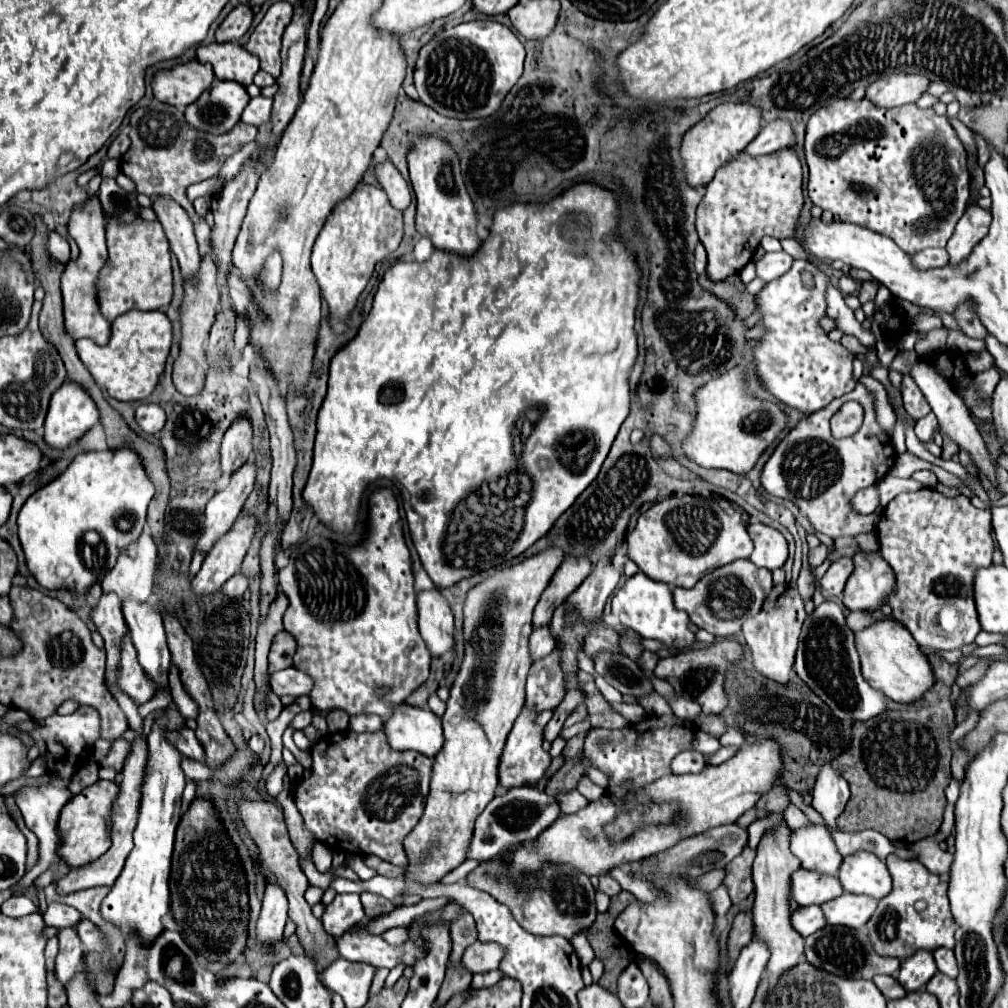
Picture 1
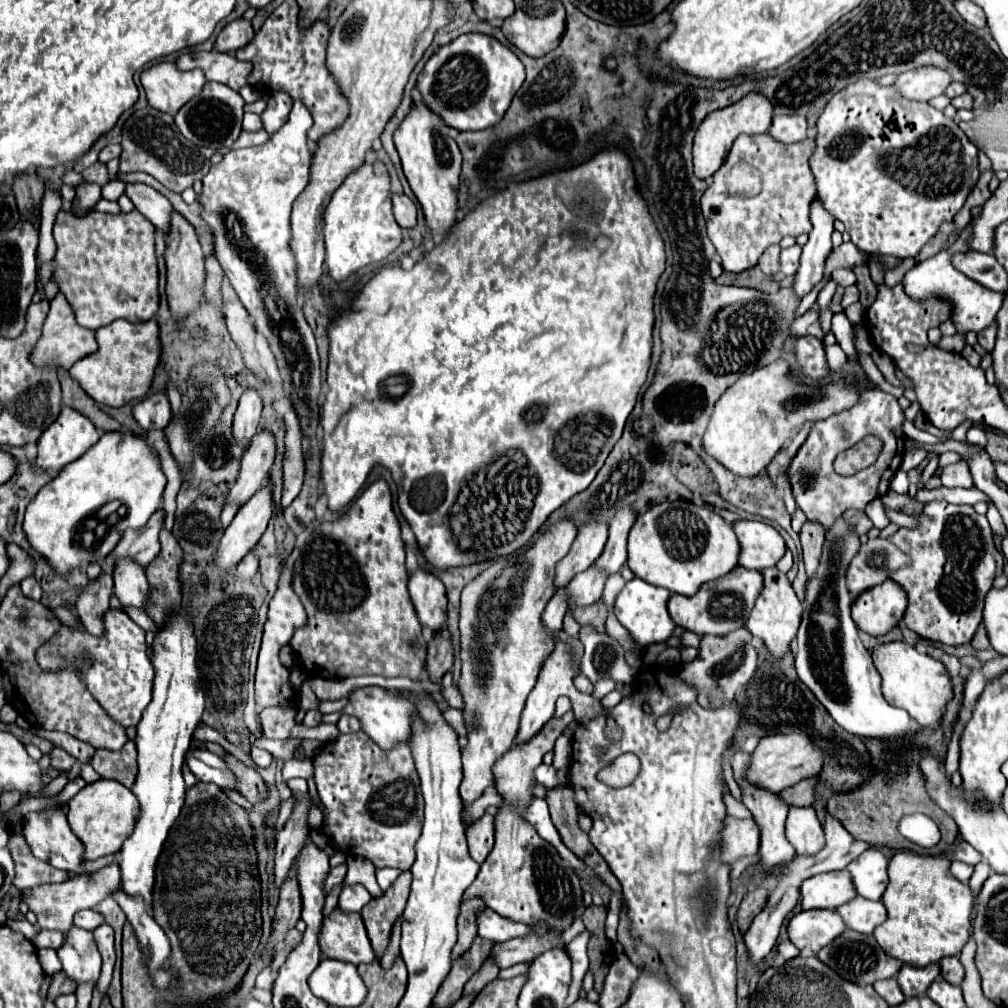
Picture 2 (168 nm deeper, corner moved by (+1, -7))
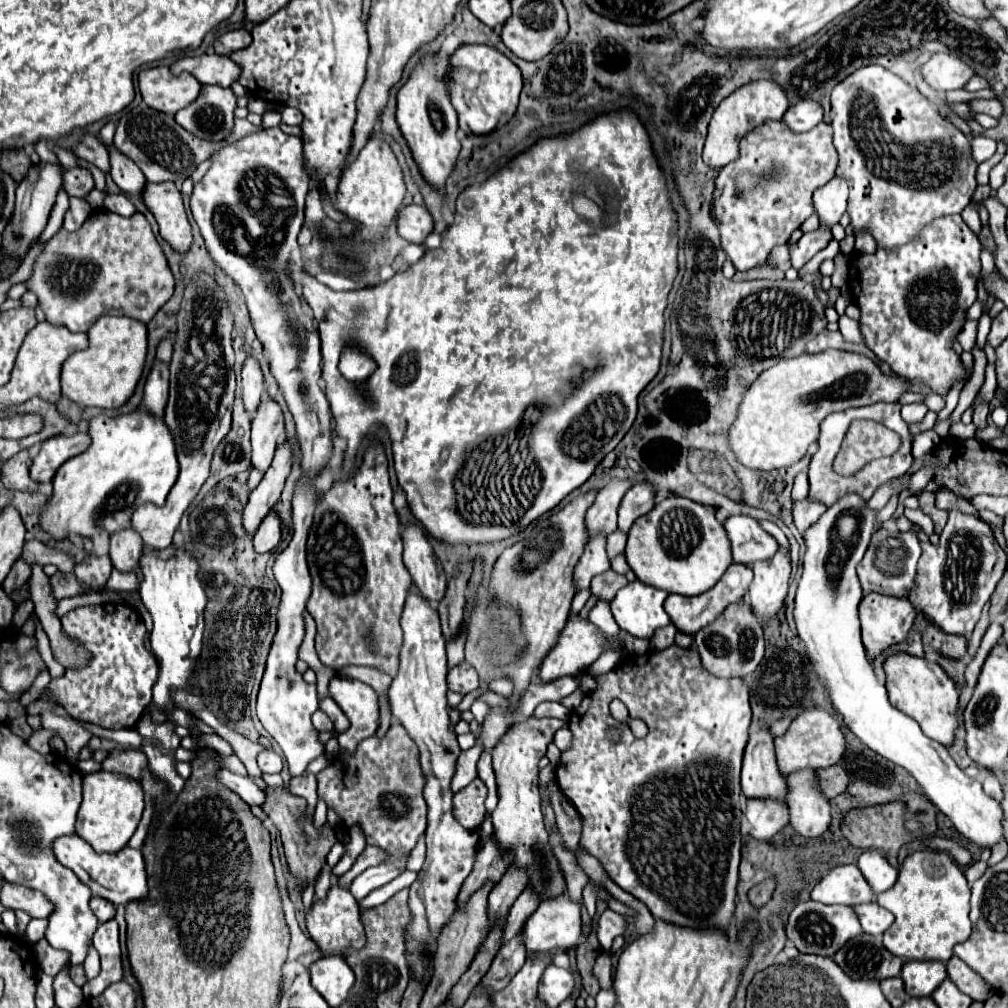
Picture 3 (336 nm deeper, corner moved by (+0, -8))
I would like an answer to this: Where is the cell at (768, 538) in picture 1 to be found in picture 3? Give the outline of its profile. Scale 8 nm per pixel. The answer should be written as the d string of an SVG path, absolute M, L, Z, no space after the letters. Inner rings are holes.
M728 517L724 529L732 543L734 563L752 565L756 561L766 561L780 549L778 541L770 533L766 533L762 525L752 517Z

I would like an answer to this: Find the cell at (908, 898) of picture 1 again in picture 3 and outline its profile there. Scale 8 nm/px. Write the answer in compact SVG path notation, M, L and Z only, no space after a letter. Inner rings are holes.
M946 851L910 853L894 887L880 893L876 901L894 915L894 923L884 933L884 947L904 961L948 961L954 955L954 945L970 937L970 887Z

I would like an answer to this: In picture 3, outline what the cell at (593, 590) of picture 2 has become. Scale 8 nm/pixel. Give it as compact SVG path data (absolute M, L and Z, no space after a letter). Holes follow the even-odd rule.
M618 529L614 533L608 535L608 543L606 543L606 551L608 551L608 559L612 561L614 557L622 555L624 553L624 547L626 547L626 535L618 533Z

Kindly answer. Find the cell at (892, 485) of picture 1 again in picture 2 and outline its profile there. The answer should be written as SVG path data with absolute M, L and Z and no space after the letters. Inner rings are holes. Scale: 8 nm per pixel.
M937 488L937 490L919 490L917 500L921 502L931 502L931 500L945 500L949 504L977 504L977 502L991 502L989 496L985 496L985 492L979 492L979 488Z

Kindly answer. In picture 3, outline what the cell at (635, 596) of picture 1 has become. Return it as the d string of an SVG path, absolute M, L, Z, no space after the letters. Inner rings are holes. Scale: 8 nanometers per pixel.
M636 579L620 589L612 599L612 615L622 631L630 633L632 637L652 639L656 629L672 623L664 611L666 597L666 591Z

